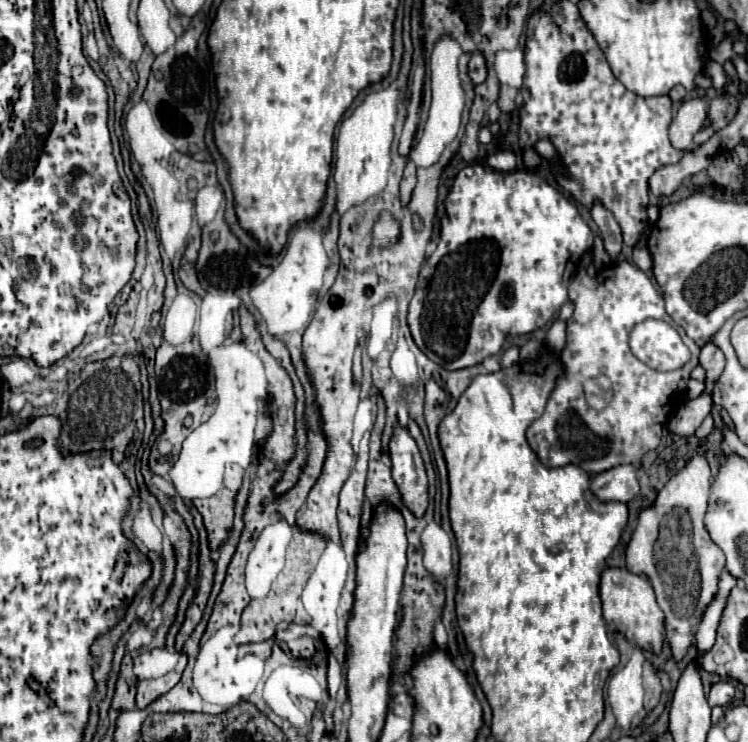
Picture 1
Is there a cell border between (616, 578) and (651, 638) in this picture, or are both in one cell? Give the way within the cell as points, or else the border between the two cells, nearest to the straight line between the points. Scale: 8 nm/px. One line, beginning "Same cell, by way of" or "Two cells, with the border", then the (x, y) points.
Same cell, by way of (639, 593), (656, 613)

